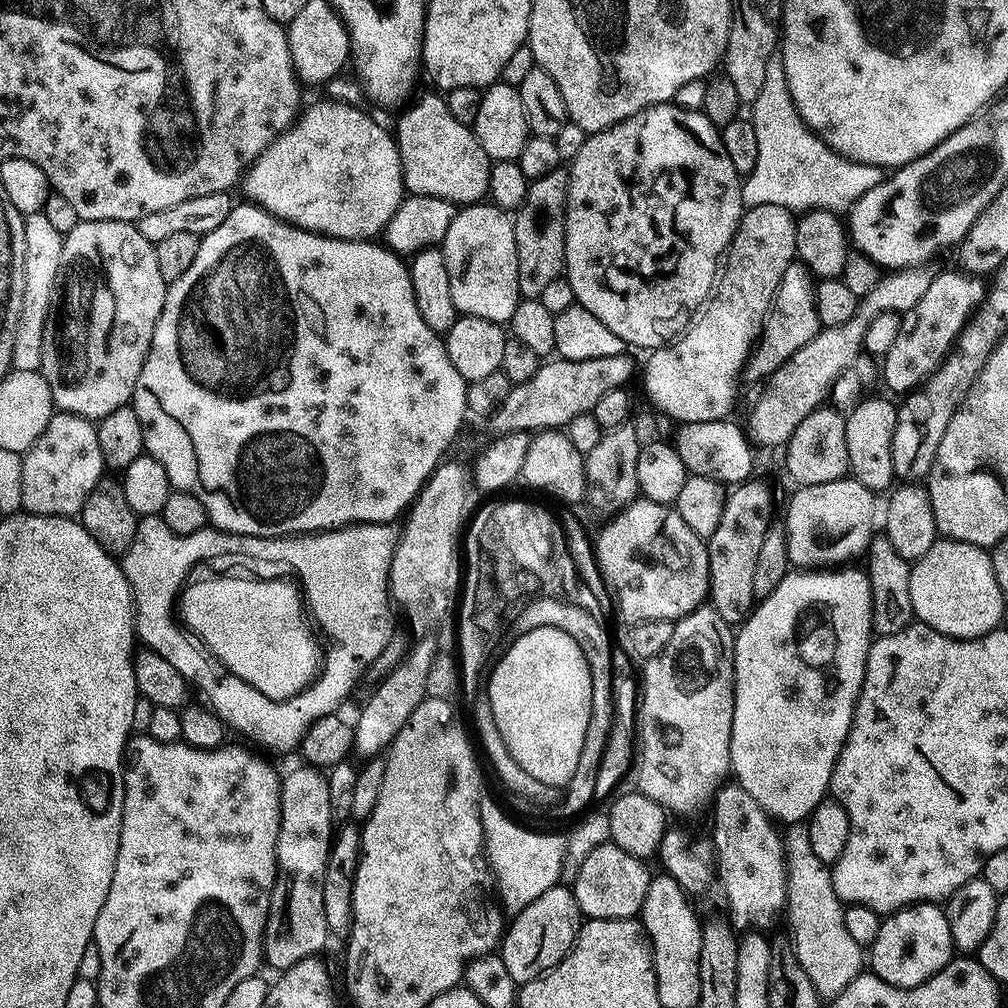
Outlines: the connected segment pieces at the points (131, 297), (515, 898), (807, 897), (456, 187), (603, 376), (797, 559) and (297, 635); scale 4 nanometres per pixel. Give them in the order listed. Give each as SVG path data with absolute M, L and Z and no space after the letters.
M81 220L63 237L61 250L62 262L58 266L57 280L53 286L53 298L46 318L46 326L42 330L42 356L40 370L50 386L53 405L61 412L69 412L93 422L106 418L106 414L114 414L114 410L129 407L132 395L138 382L138 374L142 374L142 366L148 357L150 342L154 338L154 326L162 314L162 306L166 302L168 285L164 283L162 273L158 271L156 245L150 243L136 228L135 223L127 220Z
M489 794L481 795L479 818L482 823L485 859L495 887L498 886L503 913L516 916L561 879L561 866L567 837L526 830L512 822Z
M807 823L787 825L786 831L782 839L784 865L788 867L786 913L788 912L788 924L792 927L790 939L802 970L806 970L806 978L810 978L821 1001L827 1002L846 990L855 976L861 975L863 968L860 967L863 964L865 967L866 956L846 930L845 905L834 890L832 869L822 862L822 858L814 855Z
M443 95L424 96L416 106L394 127L396 146L400 149L400 169L404 172L405 189L413 196L433 196L448 200L454 206L467 206L483 201L488 196L488 183L493 161L478 142L475 131L469 125L458 122L448 112L448 102Z
M631 355L590 358L589 360L549 359L526 382L515 385L498 409L498 416L508 420L512 430L560 430L570 418L591 412L602 394L625 387L632 376Z
M845 478L834 482L821 484L806 484L795 489L792 501L788 504L788 520L786 531L788 534L788 563L800 570L828 570L833 566L844 566L855 556L865 555L868 543L871 542L872 515L876 512L874 494L862 482Z
M216 576L213 580L200 580L197 584L191 584L183 589L178 600L178 612L187 631L227 671L242 678L242 682L254 686L254 690L266 694L266 698L271 700L289 700L319 676L322 648L316 645L317 633L306 615L301 589L295 583L292 585L284 580L239 580L236 576Z

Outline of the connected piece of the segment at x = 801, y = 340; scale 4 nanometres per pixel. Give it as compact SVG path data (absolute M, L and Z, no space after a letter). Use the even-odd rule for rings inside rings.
M793 262L786 266L786 274L782 274L782 282L776 291L776 299L772 301L772 308L768 311L768 318L764 321L764 331L756 341L752 355L745 365L745 375L757 382L763 382L778 370L778 366L786 363L791 356L798 354L810 338L814 338L821 330L820 315L816 309L816 284L806 265Z

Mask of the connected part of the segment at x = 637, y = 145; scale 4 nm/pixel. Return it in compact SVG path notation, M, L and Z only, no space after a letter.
M675 103L656 104L653 108L642 110L614 126L601 132L593 132L587 142L570 161L568 174L568 198L564 202L564 225L566 226L566 254L564 270L566 278L576 295L576 303L582 305L590 314L596 315L605 325L622 338L625 345L655 350L672 343L691 325L702 305L711 297L721 267L721 257L727 253L728 245L746 207L742 198L742 176L734 165L723 145L721 129L705 118L703 111L678 108Z

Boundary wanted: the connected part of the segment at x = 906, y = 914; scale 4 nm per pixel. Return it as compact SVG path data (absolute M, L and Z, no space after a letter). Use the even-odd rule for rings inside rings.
M936 902L909 904L885 915L880 922L878 938L874 938L870 949L871 971L882 978L882 982L890 982L890 986L899 988L913 988L926 982L952 959L954 949L948 913Z

